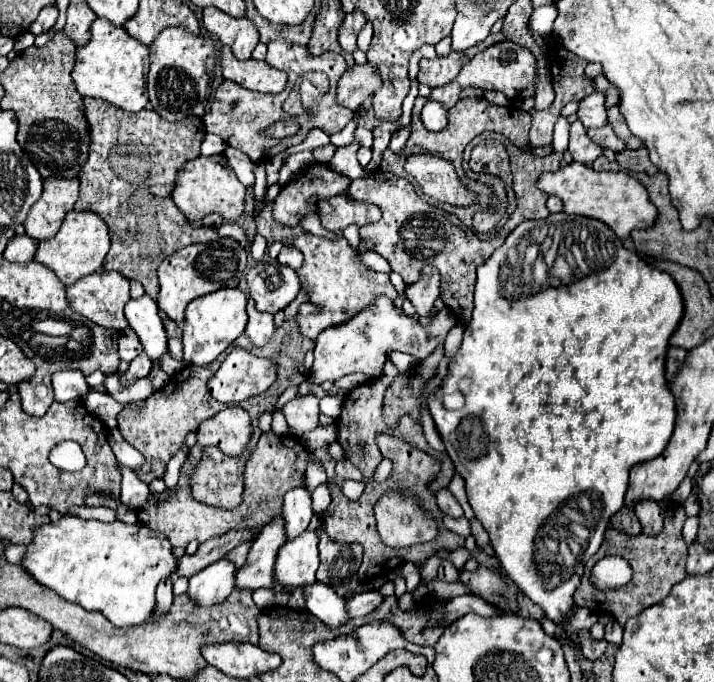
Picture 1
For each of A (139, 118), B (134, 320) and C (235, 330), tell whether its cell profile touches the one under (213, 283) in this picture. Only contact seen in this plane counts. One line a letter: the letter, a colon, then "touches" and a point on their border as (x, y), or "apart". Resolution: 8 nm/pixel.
A: touches (174, 253)
B: touches (158, 308)
C: touches (205, 295)

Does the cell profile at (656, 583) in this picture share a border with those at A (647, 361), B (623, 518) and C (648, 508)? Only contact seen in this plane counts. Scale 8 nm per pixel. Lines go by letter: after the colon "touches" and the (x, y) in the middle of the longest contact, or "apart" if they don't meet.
A: touches (582, 576)
B: touches (623, 531)
C: touches (659, 531)

